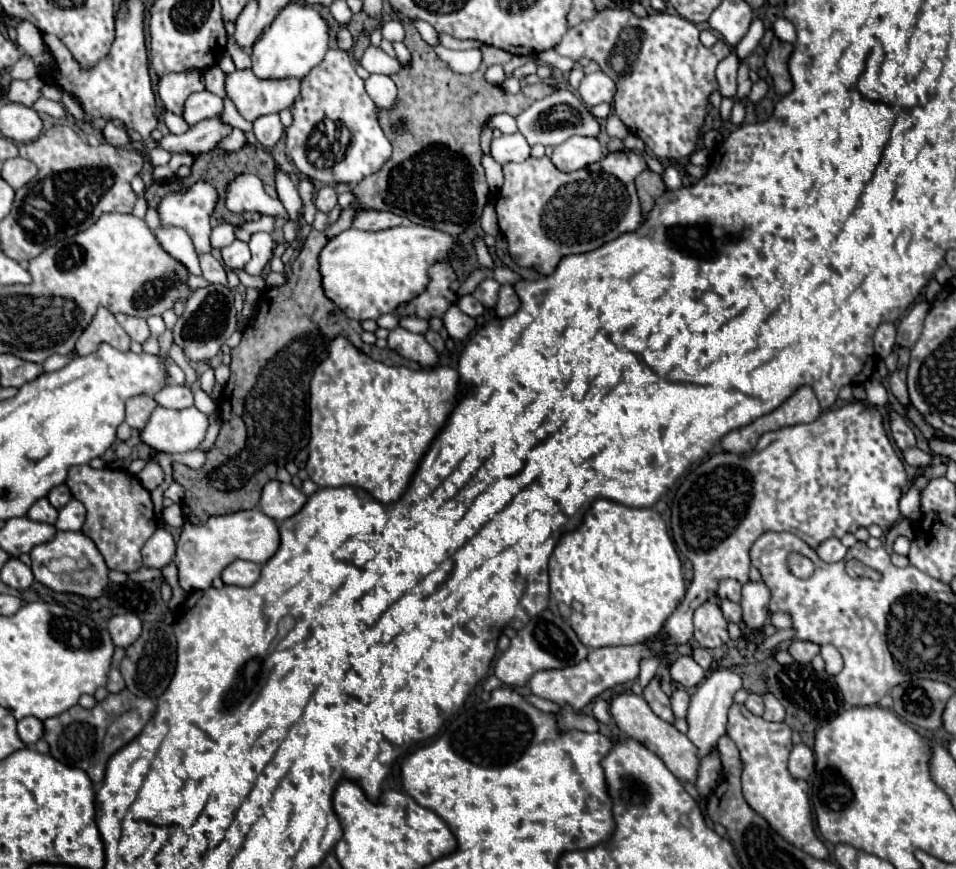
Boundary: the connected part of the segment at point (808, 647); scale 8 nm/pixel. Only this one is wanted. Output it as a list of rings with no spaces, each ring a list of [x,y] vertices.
[[[792,640],[792,644],[788,646],[788,652],[796,662],[810,662],[820,652],[820,646],[804,640]]]

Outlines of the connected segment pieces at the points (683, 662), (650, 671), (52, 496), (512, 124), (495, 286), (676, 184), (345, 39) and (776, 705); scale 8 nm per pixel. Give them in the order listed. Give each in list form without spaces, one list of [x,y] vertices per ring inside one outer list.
[[[680,656],[676,662],[670,666],[672,680],[686,688],[694,688],[704,680],[704,668],[692,658],[692,656]]]
[[[646,658],[640,662],[640,676],[638,676],[638,682],[642,688],[646,688],[650,684],[650,680],[654,678],[656,674],[656,668],[660,664],[660,658]]]
[[[60,484],[60,486],[52,488],[50,494],[48,494],[48,502],[50,502],[56,510],[60,510],[62,506],[66,506],[70,500],[72,500],[72,494],[70,494],[70,490],[68,490],[66,484]]]
[[[507,113],[493,116],[487,126],[491,129],[499,129],[504,134],[512,134],[518,130],[515,118]]]
[[[486,278],[486,280],[482,280],[476,286],[476,290],[472,292],[472,296],[476,300],[480,300],[486,308],[494,308],[496,302],[498,302],[498,290],[500,290],[500,284],[496,280],[492,280],[492,278]]]
[[[668,166],[662,174],[666,188],[677,190],[682,186],[682,174],[673,166]]]
[[[342,26],[342,28],[336,32],[336,42],[338,42],[338,48],[342,48],[342,50],[350,50],[350,48],[352,48],[354,40],[352,40],[352,34],[348,32],[348,28]]]
[[[772,692],[764,694],[764,708],[766,708],[762,714],[764,720],[770,720],[770,722],[782,722],[784,720],[784,708]]]

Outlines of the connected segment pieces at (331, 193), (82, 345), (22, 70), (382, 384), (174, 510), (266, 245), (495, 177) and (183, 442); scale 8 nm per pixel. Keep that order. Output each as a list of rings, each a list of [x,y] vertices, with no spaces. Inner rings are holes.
[[[326,186],[326,188],[320,188],[320,190],[316,192],[314,204],[316,204],[318,210],[322,210],[322,212],[330,212],[330,210],[336,206],[336,200],[338,200],[336,190],[330,188],[330,186]]]
[[[100,308],[96,312],[96,318],[92,318],[88,328],[78,338],[76,352],[80,356],[88,356],[88,354],[96,352],[98,346],[104,342],[114,346],[120,352],[130,350],[130,336],[122,330],[122,326],[116,322],[116,318],[106,308]]]
[[[24,56],[24,58],[20,58],[20,60],[12,66],[10,74],[12,74],[12,78],[28,80],[28,78],[34,78],[34,76],[36,76],[36,66],[34,66],[34,62],[32,62],[28,56]]]
[[[336,336],[334,340],[330,340],[328,344],[328,356],[318,364],[312,382],[310,382],[310,444],[308,444],[308,462],[306,462],[306,472],[310,476],[310,480],[314,484],[318,484],[320,488],[326,486],[354,486],[354,488],[362,488],[366,490],[374,500],[382,502],[382,504],[392,504],[396,500],[402,498],[402,494],[408,488],[410,478],[414,476],[422,456],[426,454],[428,446],[432,444],[432,440],[436,438],[436,434],[442,430],[448,414],[452,412],[454,404],[458,398],[458,372],[454,368],[448,366],[436,366],[436,368],[428,368],[428,370],[410,370],[404,366],[386,366],[382,362],[376,362],[372,358],[368,358],[364,352],[360,352],[348,338],[344,336]]]
[[[172,504],[168,508],[162,510],[162,516],[164,516],[164,522],[170,524],[170,526],[176,526],[180,528],[184,524],[184,512],[180,508],[180,504]]]
[[[258,232],[258,234],[252,234],[248,246],[250,246],[252,258],[250,258],[250,262],[244,266],[244,270],[246,270],[250,276],[260,276],[262,270],[266,268],[266,264],[268,264],[270,258],[272,258],[274,242],[272,242],[272,238],[270,238],[268,232]]]
[[[484,156],[482,158],[482,166],[486,170],[486,178],[488,178],[490,192],[496,194],[500,190],[500,186],[502,186],[502,166],[496,160],[492,160],[490,156]]]
[[[154,408],[150,420],[140,432],[140,440],[156,452],[182,454],[198,448],[208,430],[208,418],[200,410]]]

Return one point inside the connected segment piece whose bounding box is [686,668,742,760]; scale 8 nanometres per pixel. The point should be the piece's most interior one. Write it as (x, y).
(706, 717)

